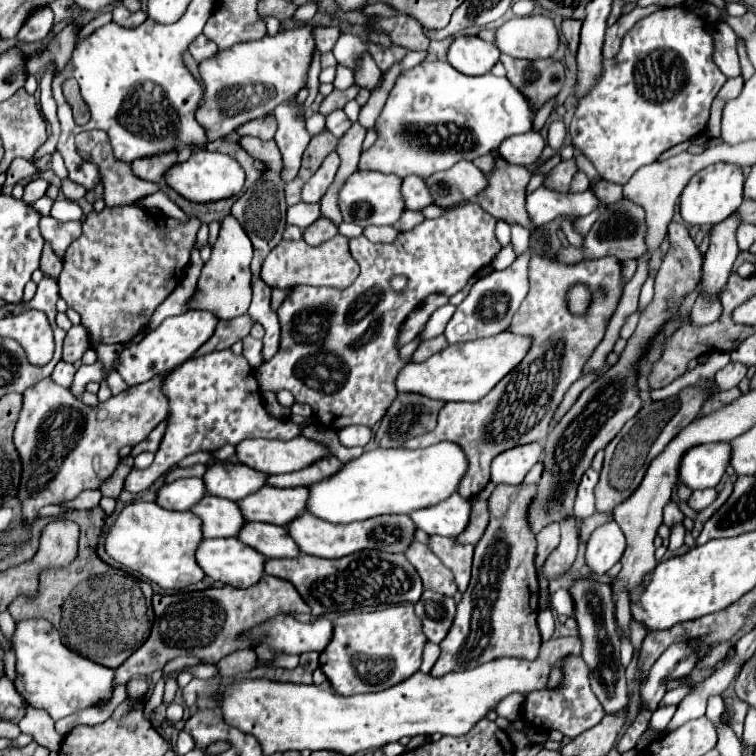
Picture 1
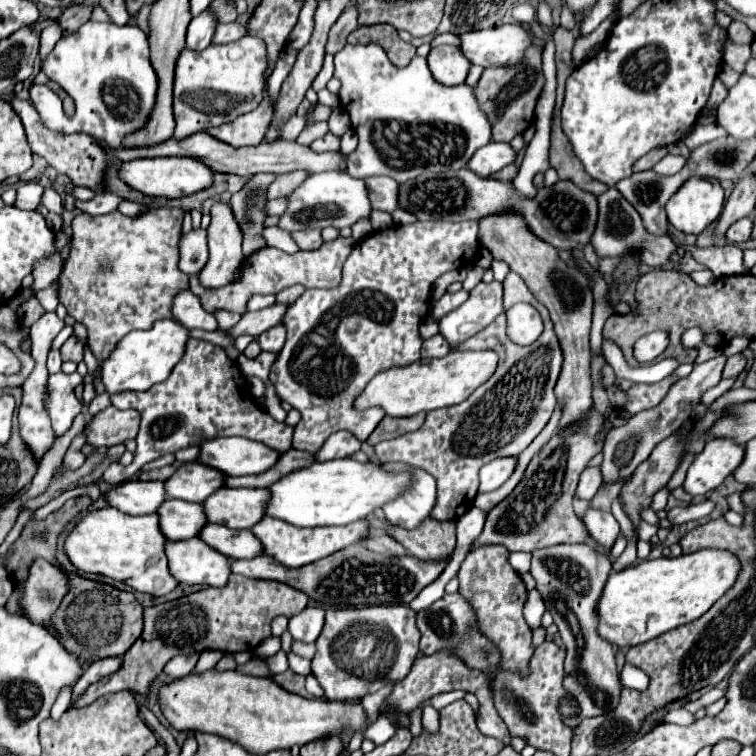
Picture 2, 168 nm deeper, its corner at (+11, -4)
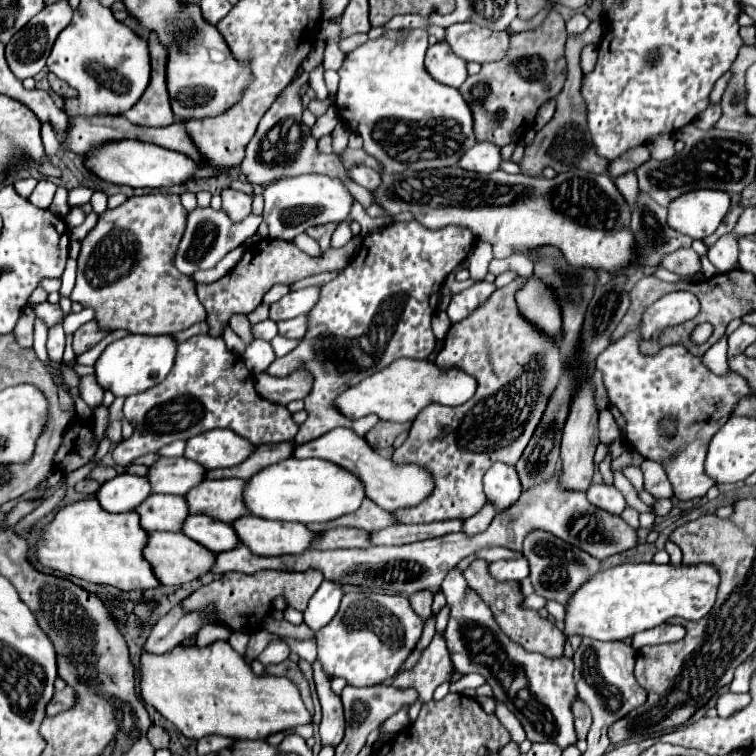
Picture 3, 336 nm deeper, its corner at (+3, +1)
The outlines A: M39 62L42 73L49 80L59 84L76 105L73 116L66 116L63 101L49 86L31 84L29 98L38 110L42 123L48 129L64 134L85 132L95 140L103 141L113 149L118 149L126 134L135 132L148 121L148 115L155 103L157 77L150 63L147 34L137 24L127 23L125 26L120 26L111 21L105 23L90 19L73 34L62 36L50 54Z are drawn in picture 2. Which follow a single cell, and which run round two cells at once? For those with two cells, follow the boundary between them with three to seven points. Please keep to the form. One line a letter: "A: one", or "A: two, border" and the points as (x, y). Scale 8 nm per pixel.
A: one

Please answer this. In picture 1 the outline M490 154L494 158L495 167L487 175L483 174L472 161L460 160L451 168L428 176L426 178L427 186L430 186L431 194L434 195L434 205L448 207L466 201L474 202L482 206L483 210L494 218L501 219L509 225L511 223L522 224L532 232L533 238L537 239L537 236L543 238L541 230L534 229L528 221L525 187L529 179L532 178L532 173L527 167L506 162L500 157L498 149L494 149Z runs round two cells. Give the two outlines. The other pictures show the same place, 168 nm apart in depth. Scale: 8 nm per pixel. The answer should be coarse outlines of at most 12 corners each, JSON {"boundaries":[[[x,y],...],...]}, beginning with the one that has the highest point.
{"boundaries":[[[498,149],[495,167],[474,203],[509,225],[522,224],[533,238],[528,221],[527,167],[506,162]],[[460,160],[426,178],[434,205],[474,202],[486,174]]]}

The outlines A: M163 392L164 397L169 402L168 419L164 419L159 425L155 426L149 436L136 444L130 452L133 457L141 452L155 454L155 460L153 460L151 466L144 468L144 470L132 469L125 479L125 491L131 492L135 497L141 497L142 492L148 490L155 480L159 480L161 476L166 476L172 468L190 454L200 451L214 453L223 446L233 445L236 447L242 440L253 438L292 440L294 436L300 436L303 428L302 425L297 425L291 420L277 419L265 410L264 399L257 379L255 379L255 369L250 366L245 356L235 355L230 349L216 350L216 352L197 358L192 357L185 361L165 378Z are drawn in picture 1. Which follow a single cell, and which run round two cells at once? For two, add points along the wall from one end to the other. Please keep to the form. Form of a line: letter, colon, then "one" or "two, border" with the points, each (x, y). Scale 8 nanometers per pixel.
A: two, border (168, 419), (162, 440), (155, 453)

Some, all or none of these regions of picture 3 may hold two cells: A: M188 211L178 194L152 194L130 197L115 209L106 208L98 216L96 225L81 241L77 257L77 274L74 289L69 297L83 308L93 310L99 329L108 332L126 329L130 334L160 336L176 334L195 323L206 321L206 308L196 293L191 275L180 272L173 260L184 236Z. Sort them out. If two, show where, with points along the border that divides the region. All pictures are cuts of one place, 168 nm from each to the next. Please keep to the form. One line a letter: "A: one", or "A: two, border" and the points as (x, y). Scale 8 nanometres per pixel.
A: one

